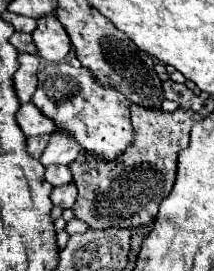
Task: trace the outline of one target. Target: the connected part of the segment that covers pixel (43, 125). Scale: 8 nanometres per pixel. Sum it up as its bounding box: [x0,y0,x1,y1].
[17,102,57,138]

